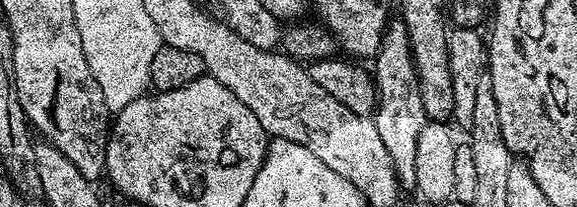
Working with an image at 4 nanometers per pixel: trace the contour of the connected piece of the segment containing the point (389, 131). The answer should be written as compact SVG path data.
M400 18L390 19L381 39L381 49L372 64L371 75L377 85L377 107L371 119L379 130L379 138L383 138L383 146L387 146L387 154L391 154L398 185L402 189L413 190L416 186L416 146L427 119L419 92L415 62L408 44L407 30Z

